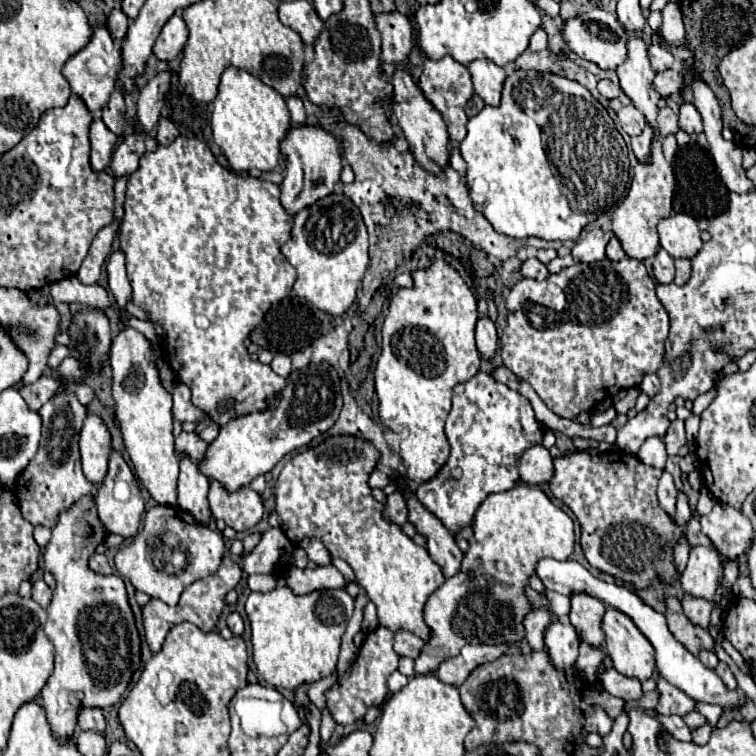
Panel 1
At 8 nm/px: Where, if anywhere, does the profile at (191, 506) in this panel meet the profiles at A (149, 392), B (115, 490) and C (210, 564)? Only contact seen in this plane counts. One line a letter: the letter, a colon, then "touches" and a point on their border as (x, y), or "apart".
A: touches (177, 481)
B: apart
C: touches (191, 516)

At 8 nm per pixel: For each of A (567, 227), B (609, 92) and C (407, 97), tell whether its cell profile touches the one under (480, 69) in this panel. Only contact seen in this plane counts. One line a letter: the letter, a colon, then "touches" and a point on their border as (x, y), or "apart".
A: touches (501, 95)
B: apart
C: apart

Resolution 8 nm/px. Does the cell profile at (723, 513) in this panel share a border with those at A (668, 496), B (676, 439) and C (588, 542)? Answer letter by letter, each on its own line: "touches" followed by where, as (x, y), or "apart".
A: apart
B: apart
C: touches (706, 534)

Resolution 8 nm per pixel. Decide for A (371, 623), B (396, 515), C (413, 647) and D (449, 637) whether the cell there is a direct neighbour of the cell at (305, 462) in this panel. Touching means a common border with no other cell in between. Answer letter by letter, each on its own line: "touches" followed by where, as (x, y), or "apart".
A: touches (376, 611)
B: touches (387, 519)
C: touches (412, 633)
D: touches (423, 610)

